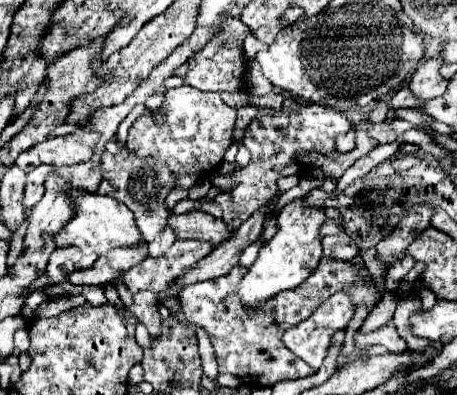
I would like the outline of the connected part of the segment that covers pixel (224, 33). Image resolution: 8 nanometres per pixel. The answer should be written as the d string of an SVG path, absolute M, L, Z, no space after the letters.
M239 17L225 21L215 31L213 39L199 53L195 53L185 65L181 65L175 71L175 75L183 77L189 85L197 85L199 89L225 89L227 93L245 91L247 89L247 83L245 83L247 67L245 67L245 57L243 57L243 41L249 35L253 35L253 31Z

